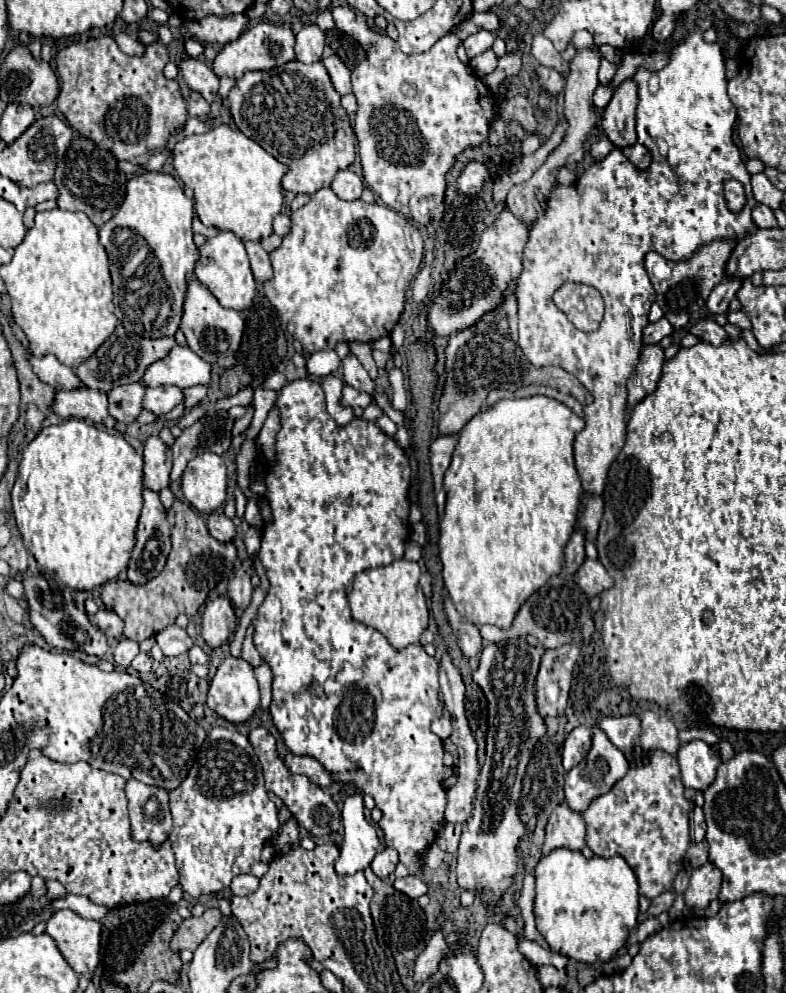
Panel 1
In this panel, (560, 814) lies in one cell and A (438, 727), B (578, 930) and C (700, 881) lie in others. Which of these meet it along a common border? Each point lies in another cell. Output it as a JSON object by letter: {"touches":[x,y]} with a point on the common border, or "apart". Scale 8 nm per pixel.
{"A":"apart","B":{"touches":[561,847]},"C":"apart"}

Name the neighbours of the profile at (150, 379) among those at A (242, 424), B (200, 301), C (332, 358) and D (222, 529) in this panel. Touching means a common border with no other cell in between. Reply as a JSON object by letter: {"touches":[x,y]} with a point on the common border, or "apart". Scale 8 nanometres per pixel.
{"A":"apart","B":{"touches":[200,356]},"C":"apart","D":"apart"}

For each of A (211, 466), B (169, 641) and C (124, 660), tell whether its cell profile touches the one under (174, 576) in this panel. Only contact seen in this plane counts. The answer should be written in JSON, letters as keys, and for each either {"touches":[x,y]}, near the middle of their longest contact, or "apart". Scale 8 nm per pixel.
{"A":{"touches":[193,506]},"B":{"touches":[164,628]},"C":{"touches":[130,639]}}

